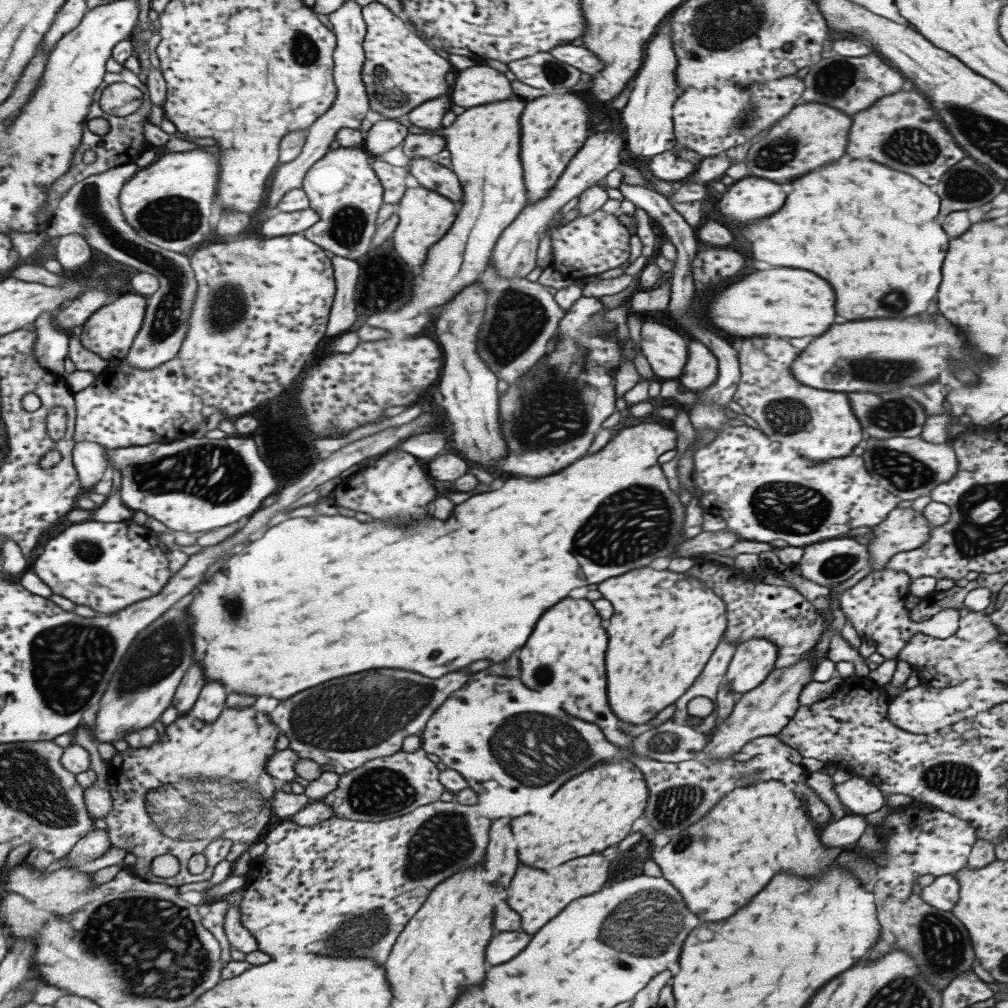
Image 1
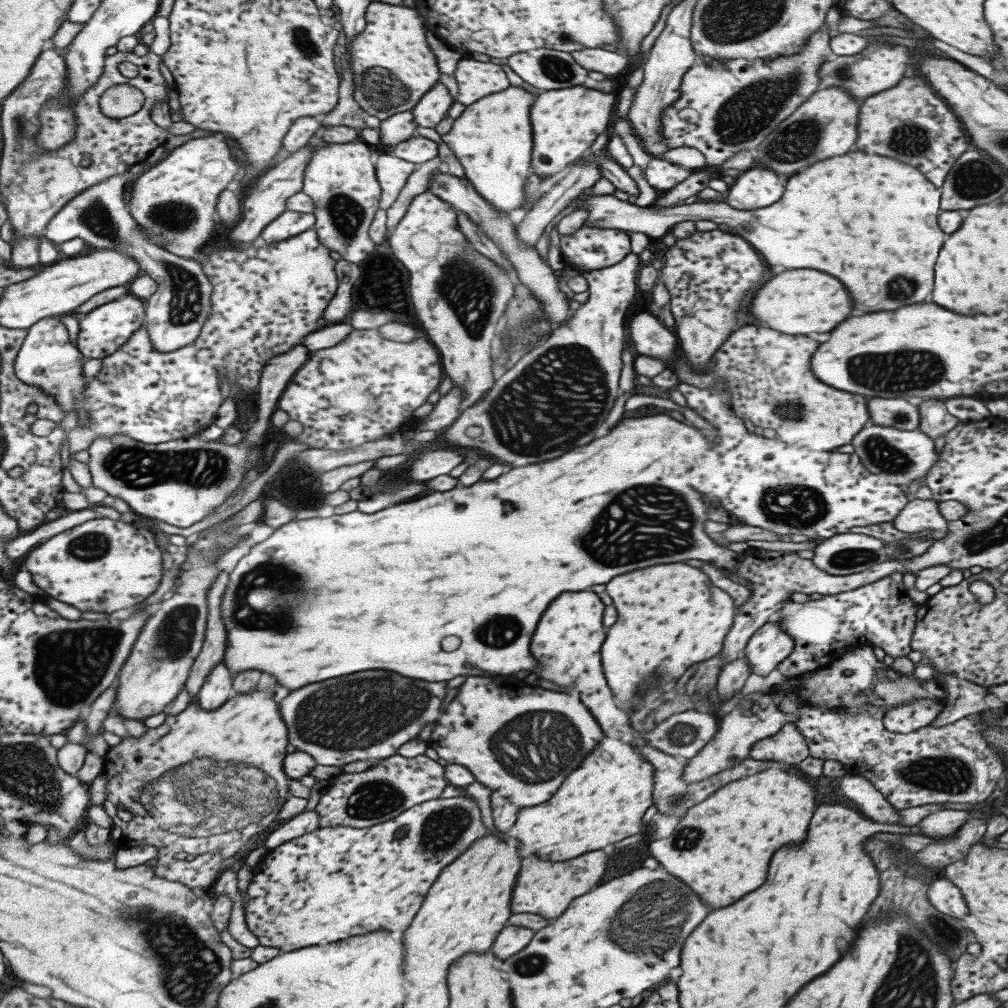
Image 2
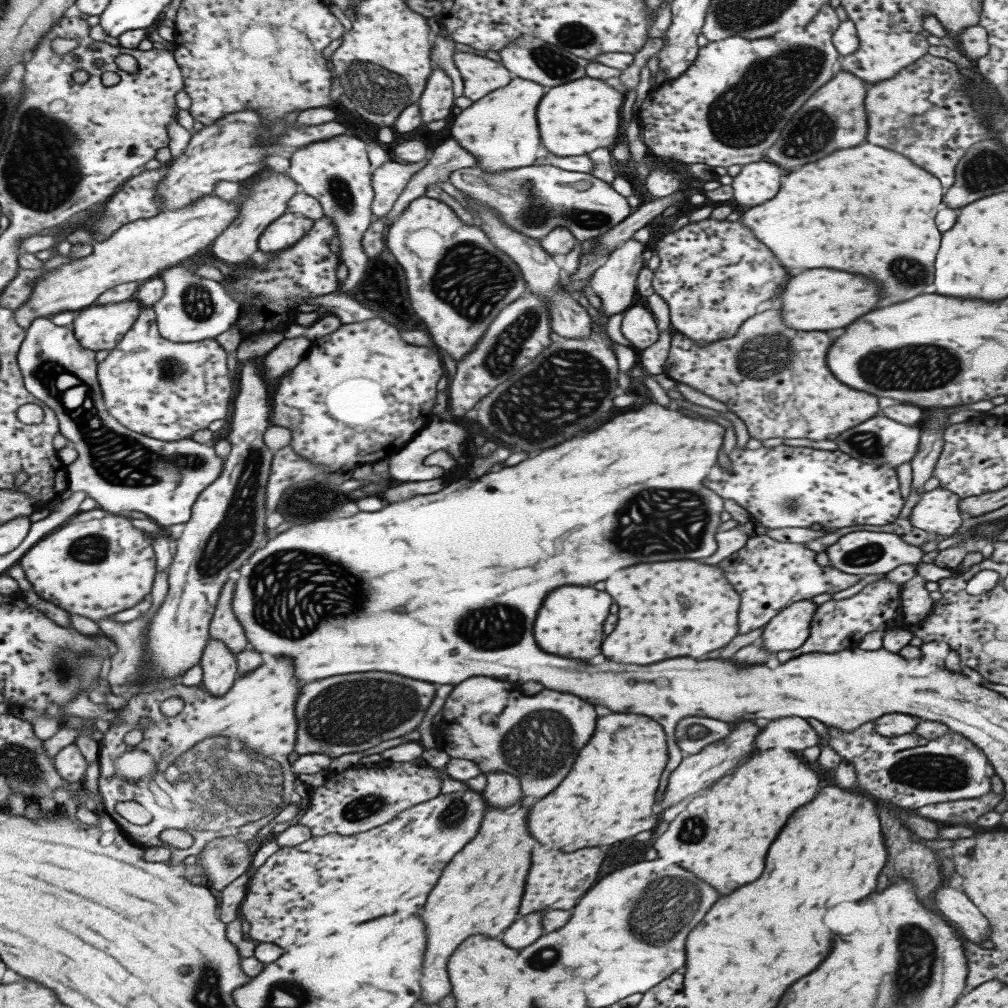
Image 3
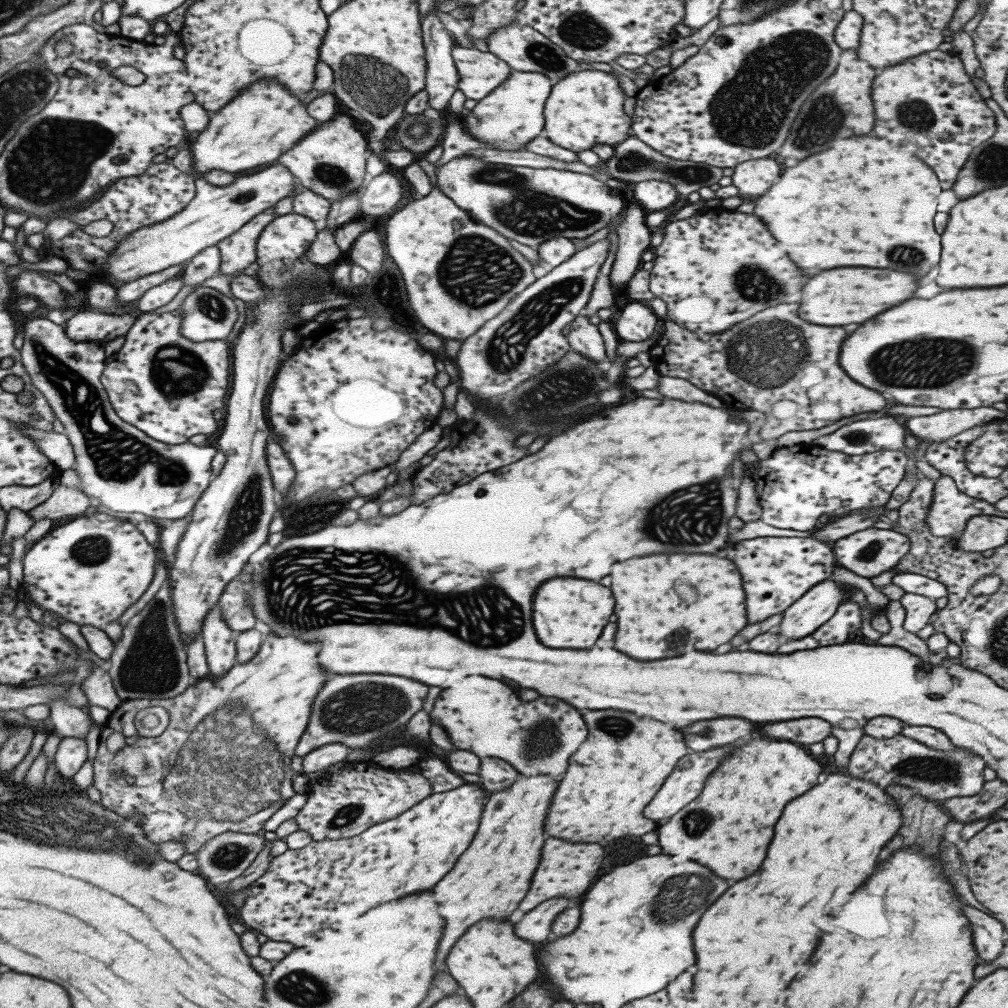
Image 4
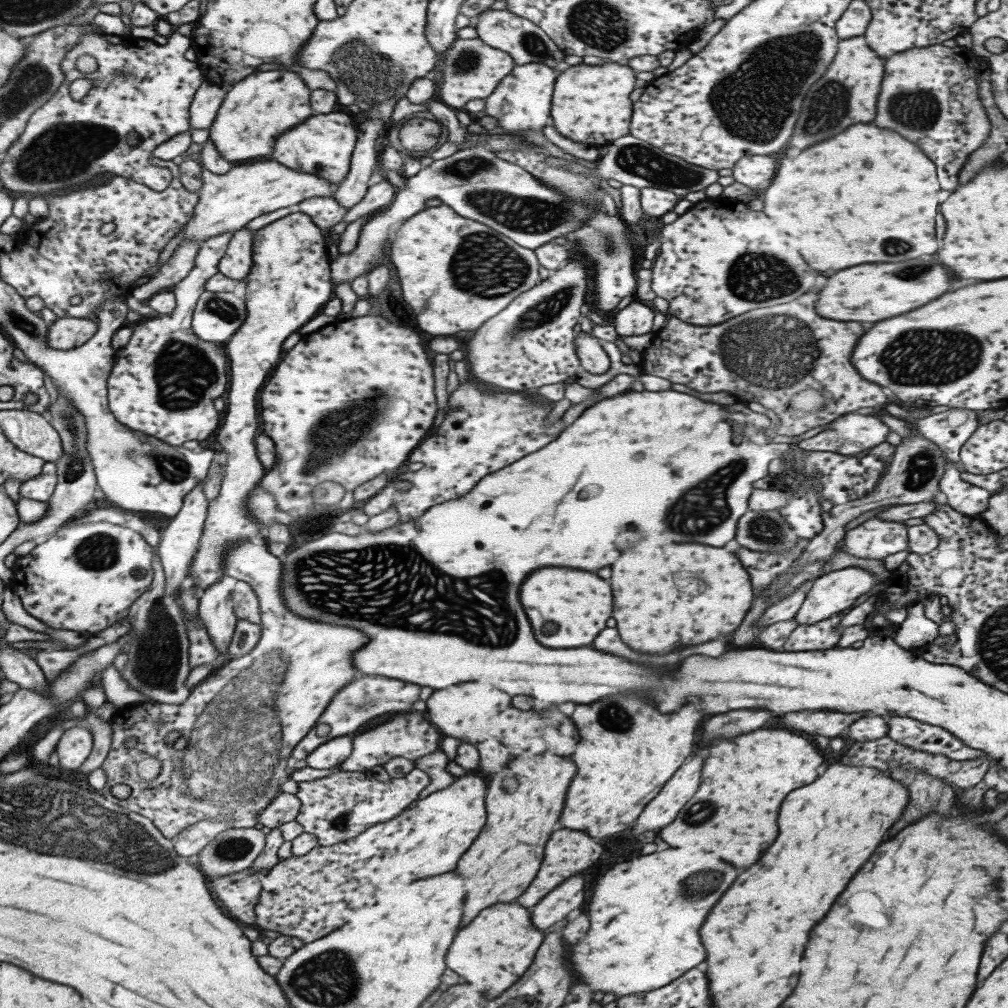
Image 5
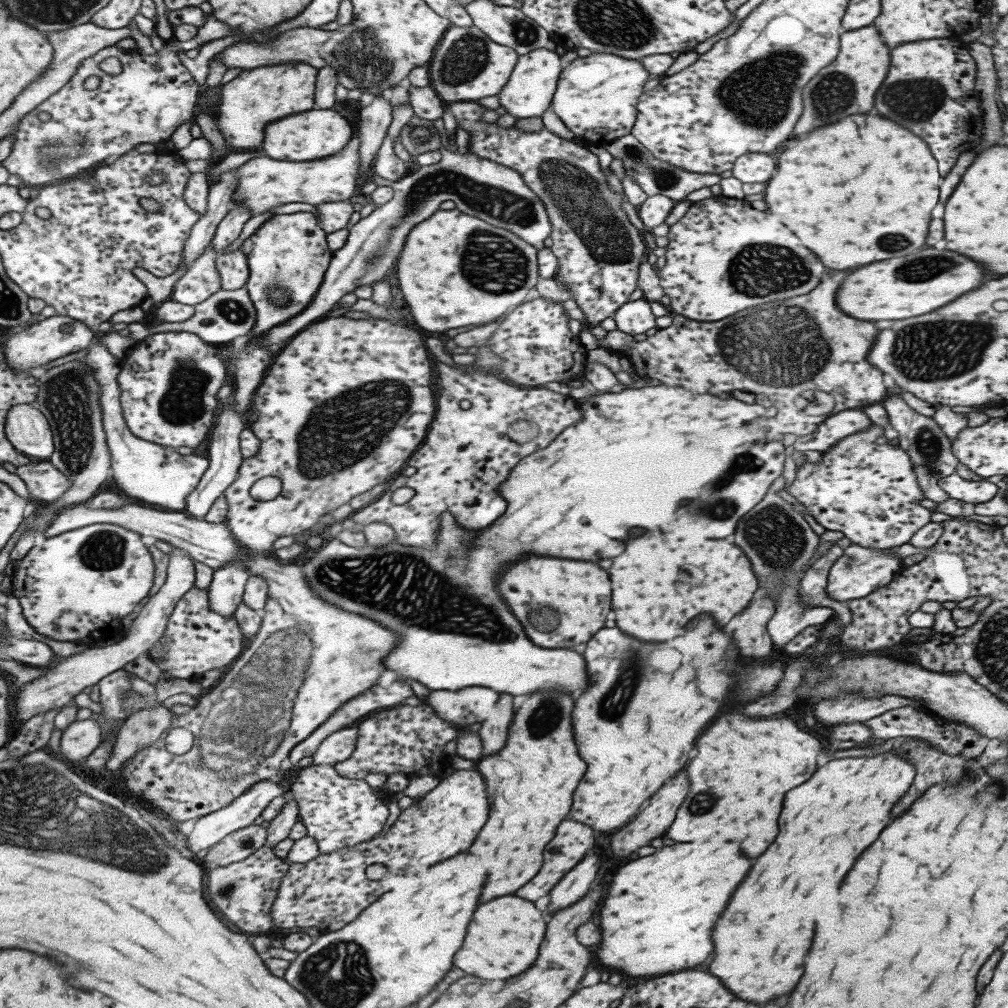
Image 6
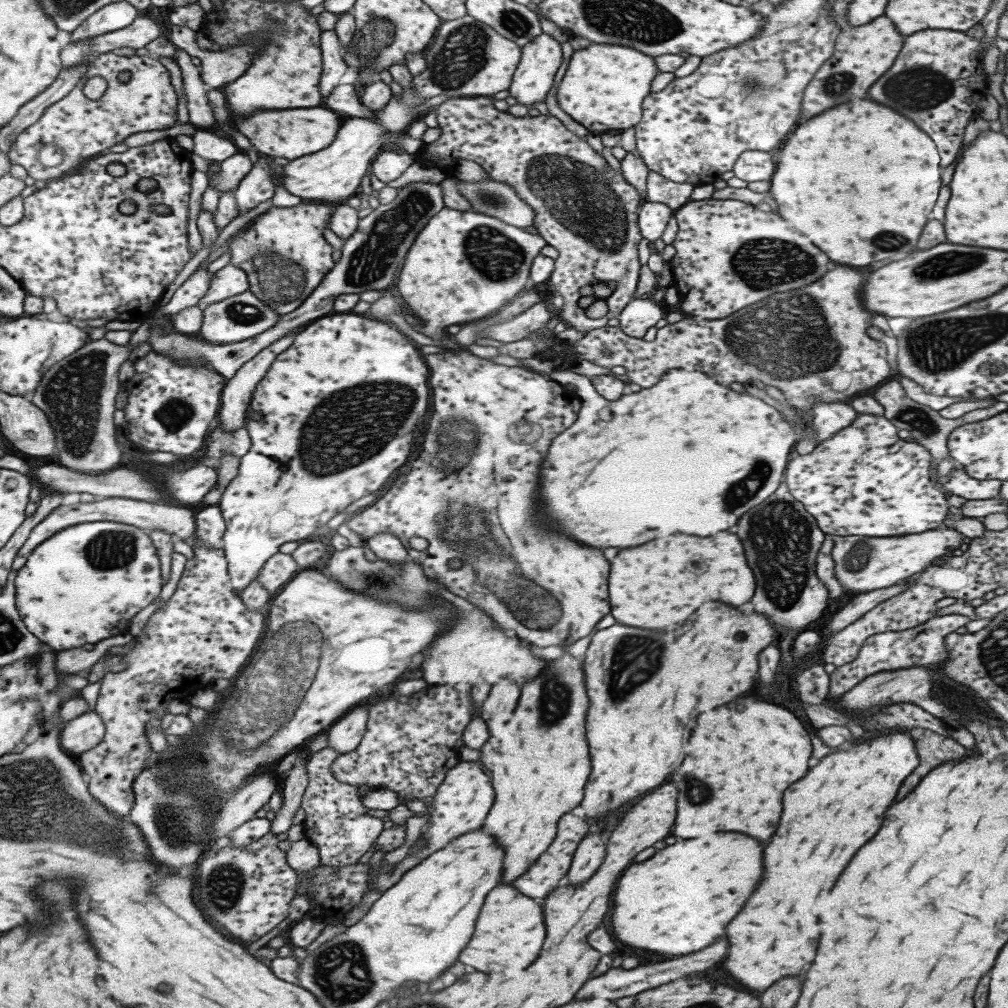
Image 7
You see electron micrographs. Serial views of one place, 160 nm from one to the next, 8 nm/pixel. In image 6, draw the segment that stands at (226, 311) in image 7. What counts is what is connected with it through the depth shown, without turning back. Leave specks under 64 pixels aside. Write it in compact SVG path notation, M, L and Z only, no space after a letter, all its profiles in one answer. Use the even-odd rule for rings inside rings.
M243 286L237 290L219 289L210 294L203 302L194 304L194 313L185 322L162 322L156 327L149 327L149 329L144 322L131 322L126 325L125 333L130 335L133 341L140 342L145 336L159 332L187 332L195 334L203 343L221 348L225 344L230 344L234 338L251 333L255 319L256 310Z

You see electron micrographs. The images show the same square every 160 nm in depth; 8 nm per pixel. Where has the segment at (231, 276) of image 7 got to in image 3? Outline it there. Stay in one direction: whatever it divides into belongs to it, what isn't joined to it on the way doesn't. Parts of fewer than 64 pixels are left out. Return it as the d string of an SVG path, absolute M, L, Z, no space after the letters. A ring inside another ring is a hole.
M273 173L269 176L259 178L259 181L251 183L252 188L248 190L248 196L245 201L239 204L239 213L231 225L227 225L225 231L215 238L211 244L211 254L215 260L222 261L227 266L237 266L249 263L249 256L258 250L258 239L263 230L279 216L286 214L287 202L293 197L293 194L299 190L299 187L286 173Z

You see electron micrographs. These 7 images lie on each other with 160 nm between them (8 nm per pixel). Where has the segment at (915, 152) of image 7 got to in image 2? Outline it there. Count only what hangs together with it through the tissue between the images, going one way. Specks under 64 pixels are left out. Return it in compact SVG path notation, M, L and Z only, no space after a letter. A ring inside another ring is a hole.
M847 152L843 156L827 158L823 162L807 166L803 172L793 174L785 182L785 192L777 202L757 210L735 210L728 204L713 202L694 202L659 209L639 208L627 201L617 200L612 194L591 195L589 189L581 191L578 196L581 202L577 202L577 208L587 211L582 226L595 229L642 233L651 239L658 239L675 224L683 221L711 220L715 224L725 224L729 226L730 233L735 232L743 240L751 242L751 246L763 256L763 260L769 266L783 266L785 270L813 268L839 278L843 286L849 290L855 302L855 310L865 308L863 312L895 310L899 306L921 302L933 288L933 264L937 258L937 250L947 238L947 234L943 234L941 228L935 224L935 216L939 210L940 187L925 180L923 174L915 170L914 166L865 152ZM913 250L931 250L931 264L923 256L917 258L917 252Z

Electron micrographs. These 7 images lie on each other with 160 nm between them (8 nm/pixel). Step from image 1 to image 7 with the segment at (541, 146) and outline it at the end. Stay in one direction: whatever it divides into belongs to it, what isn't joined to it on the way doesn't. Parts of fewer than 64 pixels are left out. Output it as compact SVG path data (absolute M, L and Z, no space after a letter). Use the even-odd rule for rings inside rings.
M589 43L587 48L572 52L567 62L564 77L557 85L556 101L559 108L575 122L584 126L588 131L601 134L606 130L620 130L633 127L640 121L643 98L649 94L649 84L658 73L654 57L637 52L634 48L619 46L615 43Z

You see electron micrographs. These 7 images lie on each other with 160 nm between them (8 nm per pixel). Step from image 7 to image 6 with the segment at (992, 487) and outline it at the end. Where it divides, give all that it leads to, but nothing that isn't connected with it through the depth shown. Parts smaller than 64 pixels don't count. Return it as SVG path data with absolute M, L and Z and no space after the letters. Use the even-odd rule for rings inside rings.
M955 473L945 476L937 481L937 486L947 494L948 498L962 500L971 504L987 502L997 492L995 484L983 479L970 481L959 478Z

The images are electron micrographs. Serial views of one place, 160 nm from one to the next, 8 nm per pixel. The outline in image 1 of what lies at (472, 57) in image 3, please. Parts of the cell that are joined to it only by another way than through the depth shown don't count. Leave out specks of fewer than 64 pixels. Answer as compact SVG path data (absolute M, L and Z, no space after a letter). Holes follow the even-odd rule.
M472 65L459 70L451 90L451 102L463 108L497 102L511 97L510 81L488 65Z

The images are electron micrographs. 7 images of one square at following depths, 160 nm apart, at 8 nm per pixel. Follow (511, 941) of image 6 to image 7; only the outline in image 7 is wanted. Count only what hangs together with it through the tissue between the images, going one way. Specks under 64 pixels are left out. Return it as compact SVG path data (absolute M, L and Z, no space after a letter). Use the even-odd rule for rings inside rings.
M499 884L487 894L479 918L475 922L475 932L467 942L465 950L459 954L459 962L469 964L481 972L491 972L491 964L527 968L537 958L539 948L543 944L543 936L545 934L541 908L531 898L519 894L515 888Z

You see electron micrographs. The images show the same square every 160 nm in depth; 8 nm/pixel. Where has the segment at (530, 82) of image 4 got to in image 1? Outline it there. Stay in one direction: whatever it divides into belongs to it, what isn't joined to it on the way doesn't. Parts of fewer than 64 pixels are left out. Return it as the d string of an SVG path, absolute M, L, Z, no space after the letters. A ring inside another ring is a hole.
M509 97L501 102L469 108L459 114L448 127L440 126L437 130L413 125L407 127L408 133L435 133L444 138L445 149L450 154L450 169L462 188L461 201L457 204L455 221L447 233L430 246L423 265L415 273L411 300L403 308L385 310L365 318L367 326L387 330L391 338L395 338L395 334L407 337L419 334L427 328L431 314L436 314L433 312L435 308L445 304L468 284L479 280L480 273L490 263L495 241L527 205L519 158L521 110L523 102Z

